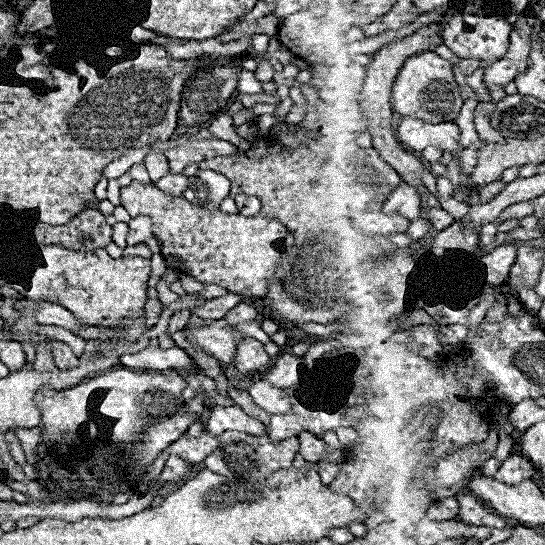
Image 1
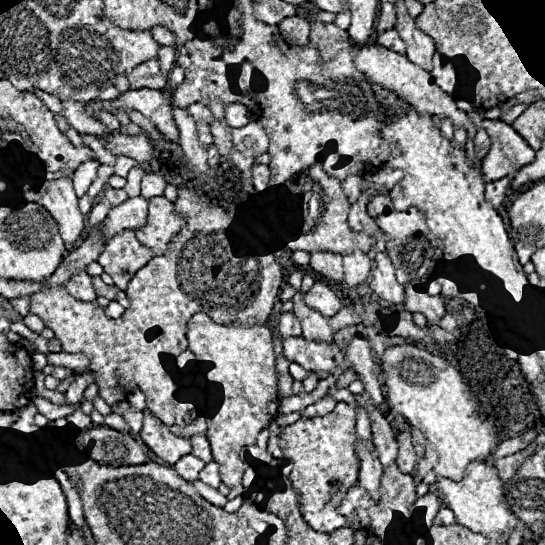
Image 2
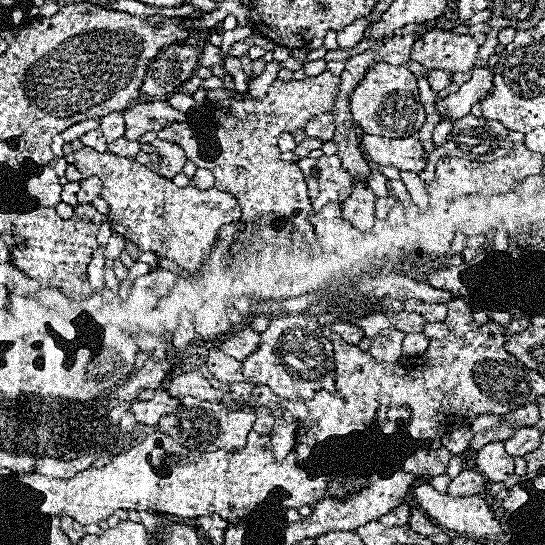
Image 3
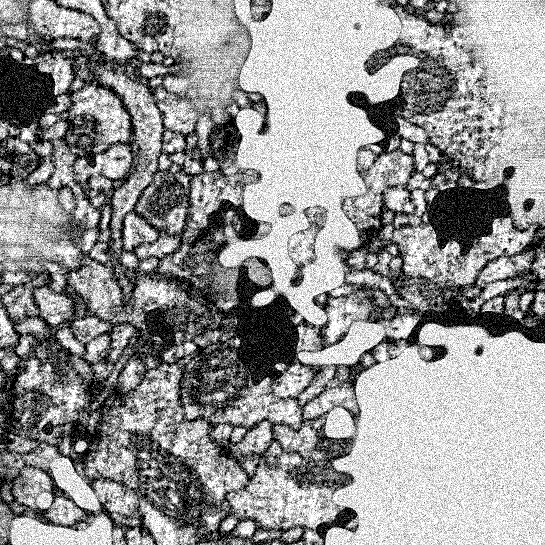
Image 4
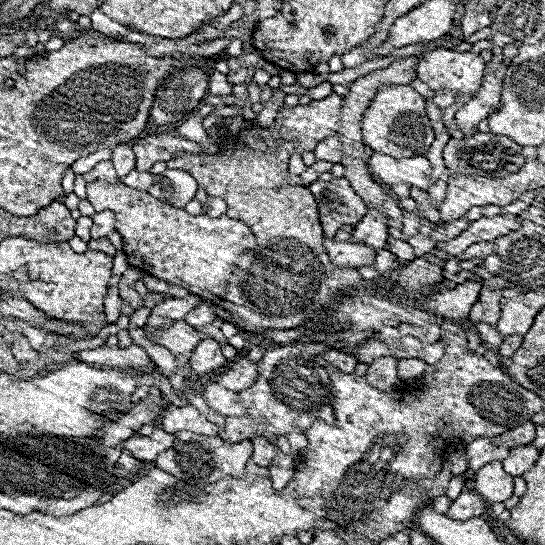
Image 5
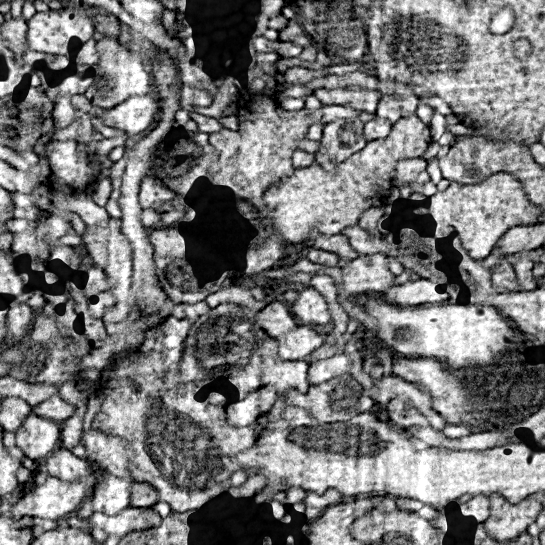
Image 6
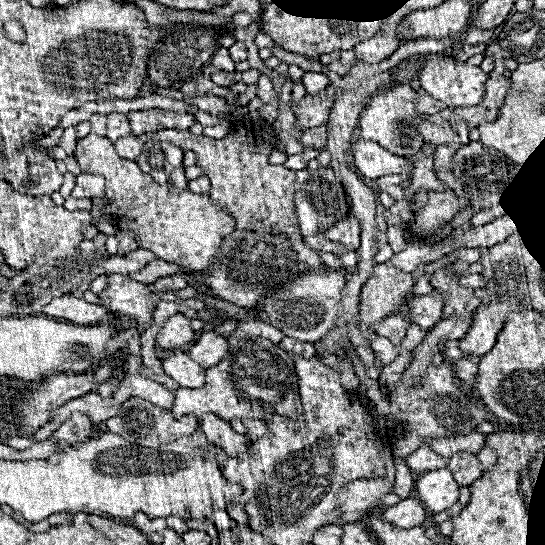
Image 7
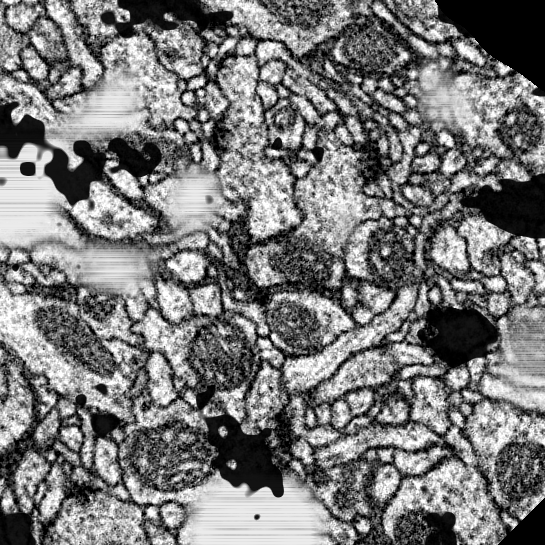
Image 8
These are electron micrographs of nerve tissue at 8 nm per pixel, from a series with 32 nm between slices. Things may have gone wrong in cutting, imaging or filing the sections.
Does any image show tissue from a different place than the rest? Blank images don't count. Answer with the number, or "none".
none

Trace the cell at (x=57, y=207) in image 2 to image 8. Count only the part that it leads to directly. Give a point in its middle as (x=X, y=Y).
(x=448, y=252)

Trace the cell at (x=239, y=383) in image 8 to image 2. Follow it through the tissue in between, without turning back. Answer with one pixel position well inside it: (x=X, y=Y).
(x=311, y=213)

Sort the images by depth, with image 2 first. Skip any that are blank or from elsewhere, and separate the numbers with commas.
2, 3, 5, 1, 4, 7, 6, 8

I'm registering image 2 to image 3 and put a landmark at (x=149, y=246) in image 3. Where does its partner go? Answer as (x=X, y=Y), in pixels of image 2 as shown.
(x=272, y=375)

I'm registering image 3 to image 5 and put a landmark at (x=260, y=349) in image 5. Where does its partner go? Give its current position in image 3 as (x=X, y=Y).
(x=266, y=317)

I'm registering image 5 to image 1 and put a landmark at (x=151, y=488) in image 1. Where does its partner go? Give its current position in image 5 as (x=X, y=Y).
(x=102, y=484)

